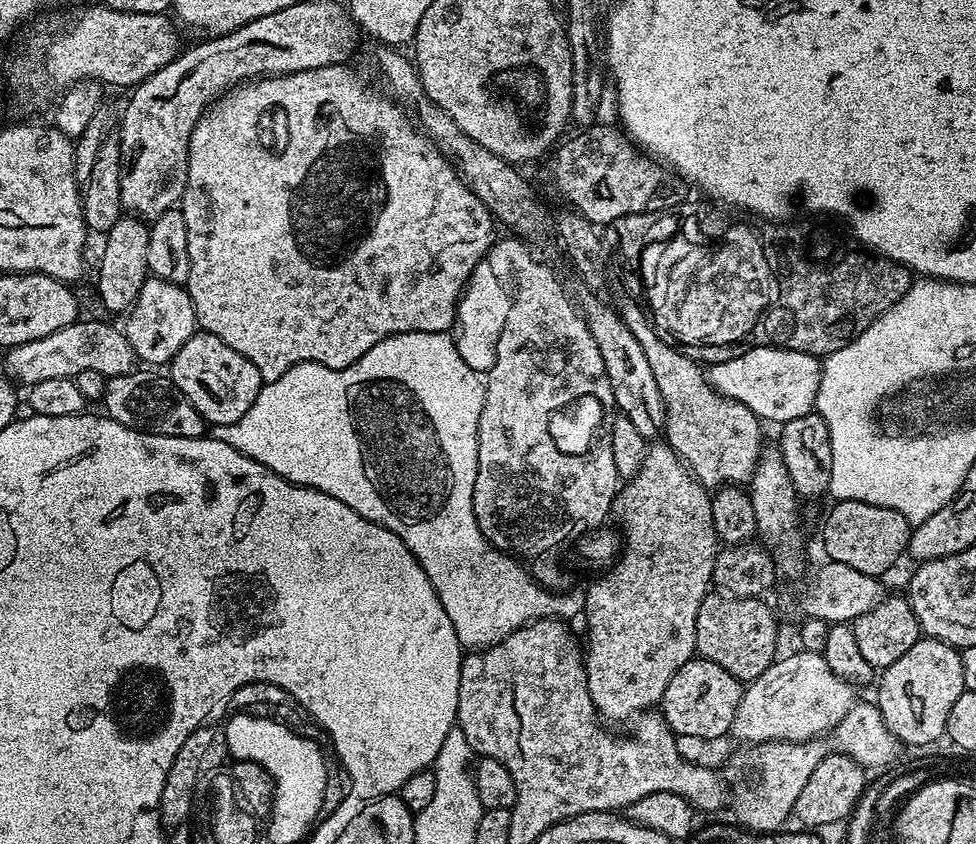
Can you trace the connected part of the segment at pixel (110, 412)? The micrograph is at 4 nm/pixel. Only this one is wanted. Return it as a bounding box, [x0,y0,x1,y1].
[102,370,206,438]

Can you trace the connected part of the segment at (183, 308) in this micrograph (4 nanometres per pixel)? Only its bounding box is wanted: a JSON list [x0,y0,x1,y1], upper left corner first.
[123,278,198,365]

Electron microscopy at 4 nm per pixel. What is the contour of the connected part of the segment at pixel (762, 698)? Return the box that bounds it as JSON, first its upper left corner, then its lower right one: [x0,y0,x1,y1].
[731,651,857,745]

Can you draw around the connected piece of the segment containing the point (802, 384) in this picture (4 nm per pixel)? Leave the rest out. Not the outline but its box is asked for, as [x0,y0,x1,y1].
[706,346,821,426]

